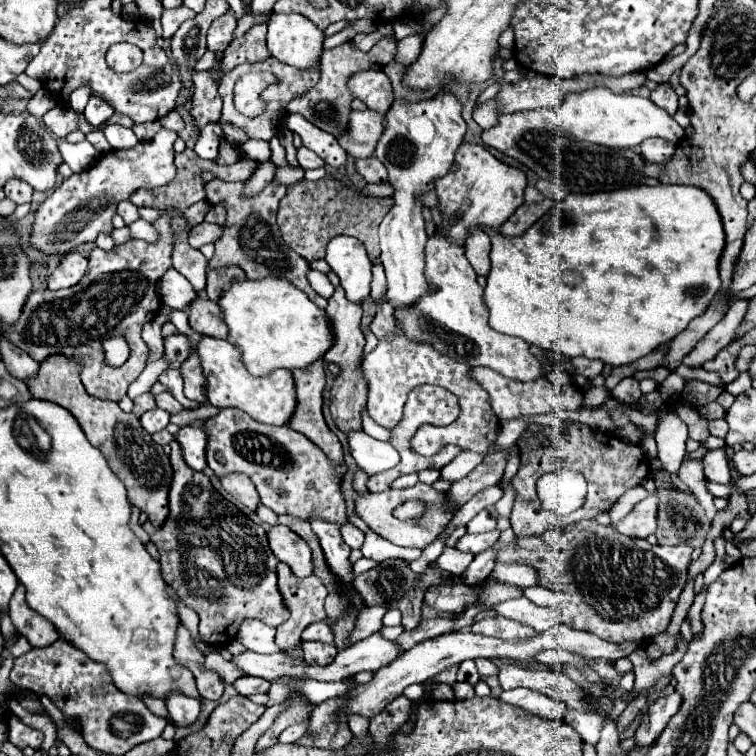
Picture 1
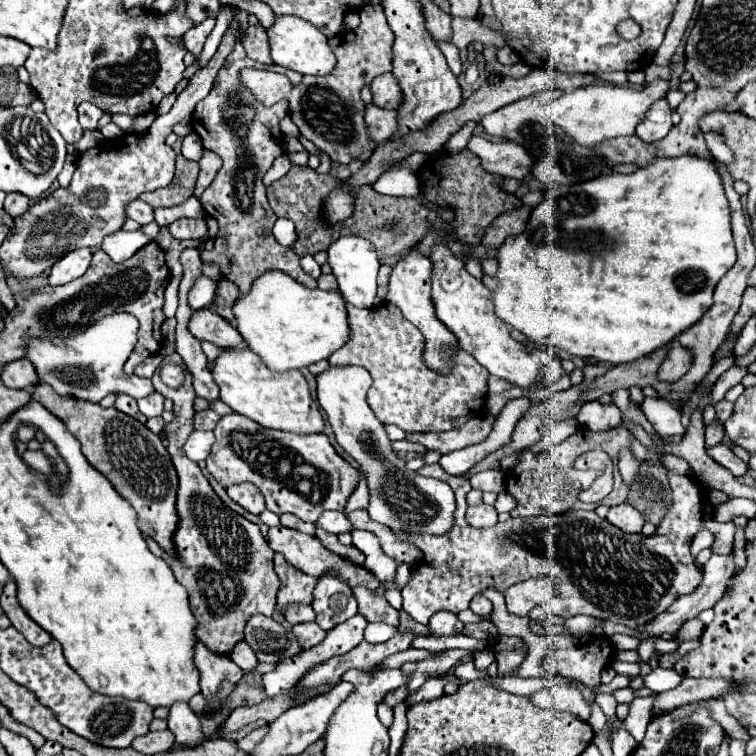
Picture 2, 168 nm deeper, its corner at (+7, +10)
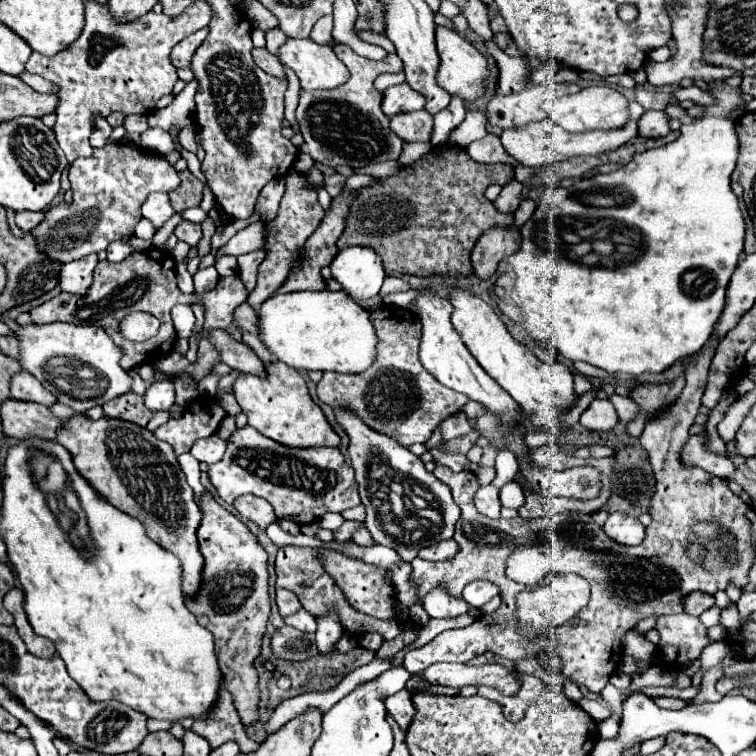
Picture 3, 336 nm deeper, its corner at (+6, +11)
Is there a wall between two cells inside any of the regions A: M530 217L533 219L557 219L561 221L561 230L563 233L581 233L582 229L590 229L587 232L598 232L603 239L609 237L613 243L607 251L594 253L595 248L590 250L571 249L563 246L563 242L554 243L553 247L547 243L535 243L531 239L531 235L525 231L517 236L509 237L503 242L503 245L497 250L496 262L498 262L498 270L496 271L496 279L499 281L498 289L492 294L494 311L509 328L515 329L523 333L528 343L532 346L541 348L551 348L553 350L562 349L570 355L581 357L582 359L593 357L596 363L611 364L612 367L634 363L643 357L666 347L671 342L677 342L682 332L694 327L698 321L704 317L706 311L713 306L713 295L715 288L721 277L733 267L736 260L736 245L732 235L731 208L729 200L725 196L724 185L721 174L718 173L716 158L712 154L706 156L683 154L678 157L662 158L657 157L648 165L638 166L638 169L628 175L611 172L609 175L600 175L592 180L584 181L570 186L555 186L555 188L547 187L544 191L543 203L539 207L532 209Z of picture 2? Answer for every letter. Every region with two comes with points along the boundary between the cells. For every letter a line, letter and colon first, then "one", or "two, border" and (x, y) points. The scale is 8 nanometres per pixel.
A: one

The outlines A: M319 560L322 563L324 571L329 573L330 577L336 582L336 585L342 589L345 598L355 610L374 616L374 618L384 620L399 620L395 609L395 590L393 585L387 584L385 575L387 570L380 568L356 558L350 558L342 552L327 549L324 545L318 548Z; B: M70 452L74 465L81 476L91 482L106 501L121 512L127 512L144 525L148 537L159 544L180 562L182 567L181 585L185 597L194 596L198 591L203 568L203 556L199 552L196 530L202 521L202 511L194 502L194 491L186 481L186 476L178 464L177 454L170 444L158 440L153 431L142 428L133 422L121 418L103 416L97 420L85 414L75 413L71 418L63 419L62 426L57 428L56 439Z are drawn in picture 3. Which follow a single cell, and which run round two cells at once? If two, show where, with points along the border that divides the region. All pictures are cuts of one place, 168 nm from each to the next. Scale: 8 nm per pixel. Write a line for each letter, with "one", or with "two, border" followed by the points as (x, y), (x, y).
A: one
B: one

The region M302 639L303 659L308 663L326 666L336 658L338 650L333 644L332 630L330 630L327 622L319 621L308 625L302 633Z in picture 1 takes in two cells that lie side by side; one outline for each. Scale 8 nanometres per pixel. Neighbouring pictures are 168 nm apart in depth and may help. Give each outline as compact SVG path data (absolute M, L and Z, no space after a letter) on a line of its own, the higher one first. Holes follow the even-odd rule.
M325 621L308 625L302 633L303 642L317 641L324 644L333 644L333 634Z
M317 641L303 642L301 648L305 661L320 664L320 666L332 663L338 653L335 644L324 644Z

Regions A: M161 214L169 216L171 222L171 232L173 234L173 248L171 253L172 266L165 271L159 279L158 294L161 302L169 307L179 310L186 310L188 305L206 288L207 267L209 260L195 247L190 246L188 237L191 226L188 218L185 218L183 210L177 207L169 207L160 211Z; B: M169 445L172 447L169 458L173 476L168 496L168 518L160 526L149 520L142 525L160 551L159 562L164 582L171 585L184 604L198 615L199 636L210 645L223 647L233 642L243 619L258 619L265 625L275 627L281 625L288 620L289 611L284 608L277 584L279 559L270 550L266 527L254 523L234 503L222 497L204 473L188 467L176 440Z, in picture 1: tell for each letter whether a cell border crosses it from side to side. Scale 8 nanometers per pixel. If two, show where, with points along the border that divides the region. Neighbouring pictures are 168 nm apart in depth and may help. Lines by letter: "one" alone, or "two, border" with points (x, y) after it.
A: two, border (170, 266), (177, 270), (199, 293)
B: one

